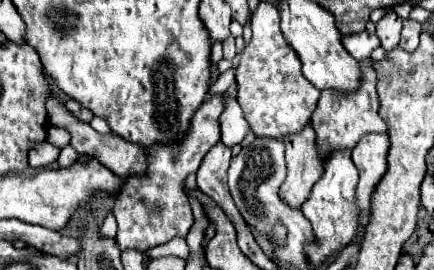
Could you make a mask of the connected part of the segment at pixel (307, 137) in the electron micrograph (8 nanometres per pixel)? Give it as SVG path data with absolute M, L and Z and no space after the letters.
M310 123L300 133L284 137L288 173L280 187L280 199L296 209L300 209L302 203L310 197L310 189L322 173L322 165L316 157L314 137L316 133Z

